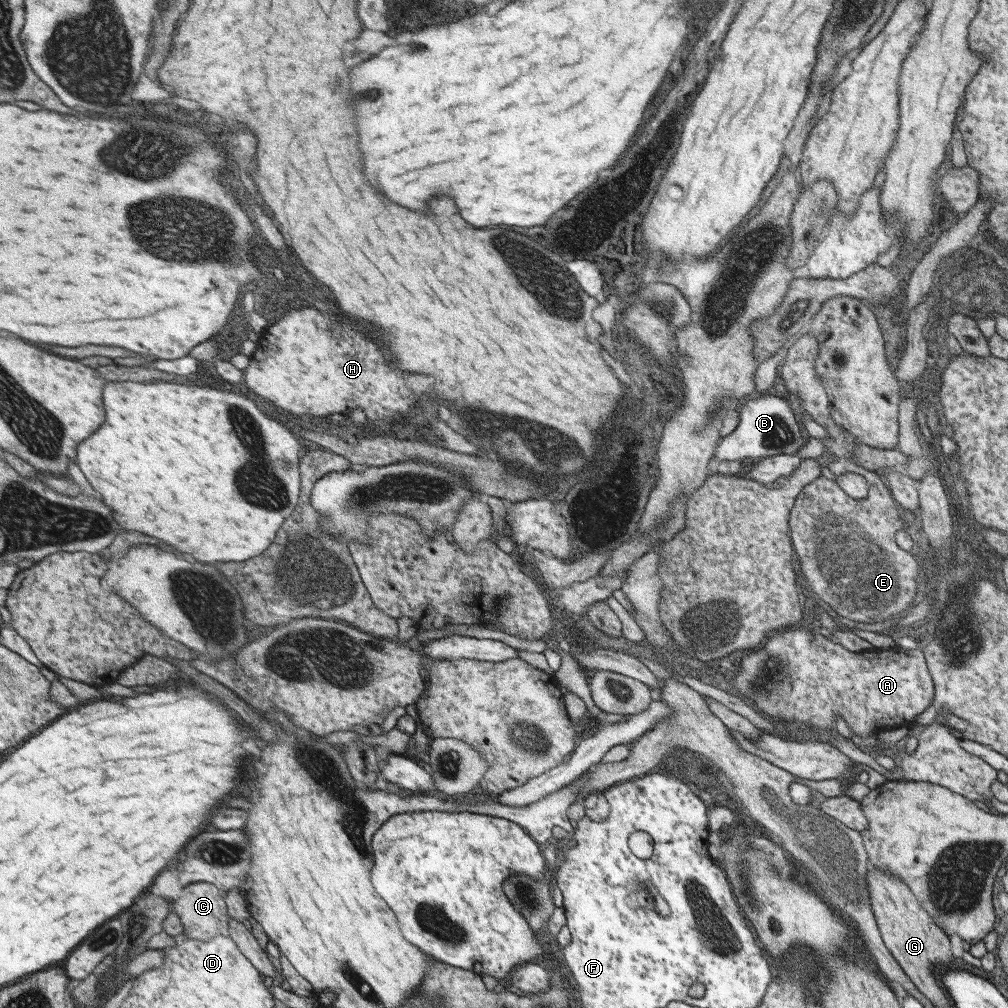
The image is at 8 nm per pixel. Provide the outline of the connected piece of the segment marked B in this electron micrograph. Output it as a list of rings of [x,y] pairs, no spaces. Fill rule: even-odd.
[[[766,392],[752,400],[745,400],[737,411],[739,416],[737,428],[721,438],[715,450],[717,459],[750,463],[778,454],[792,455],[804,445],[795,415],[782,397],[771,396]]]

